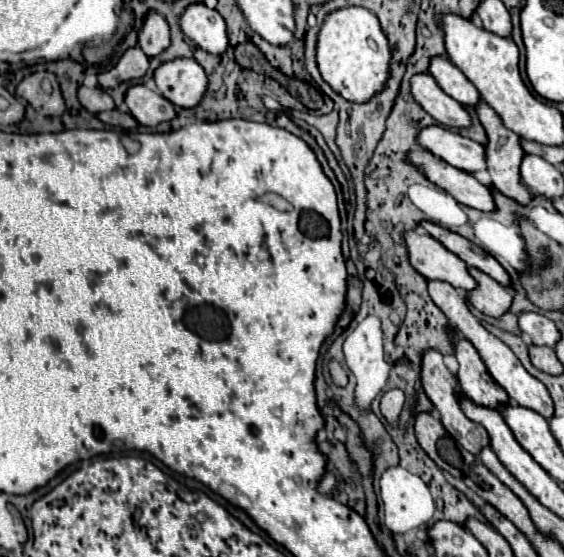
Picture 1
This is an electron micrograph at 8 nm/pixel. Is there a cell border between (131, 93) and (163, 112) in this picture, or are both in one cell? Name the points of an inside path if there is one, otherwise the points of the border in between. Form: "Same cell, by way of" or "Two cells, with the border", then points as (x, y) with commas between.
Same cell, by way of (147, 108)

